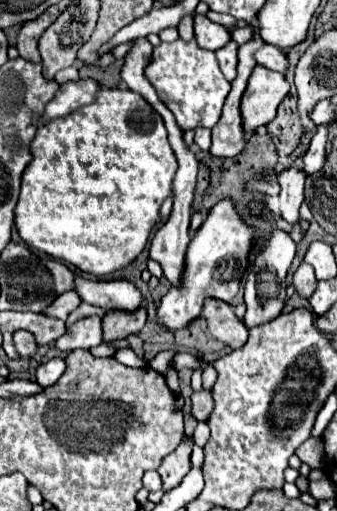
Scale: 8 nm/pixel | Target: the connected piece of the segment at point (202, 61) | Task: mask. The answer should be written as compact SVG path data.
M177 39L175 43L161 43L153 49L153 61L145 75L157 89L163 103L173 111L179 127L195 129L195 127L213 127L221 117L221 107L229 95L229 81L219 69L217 57L213 51L201 49L195 41L185 43Z

